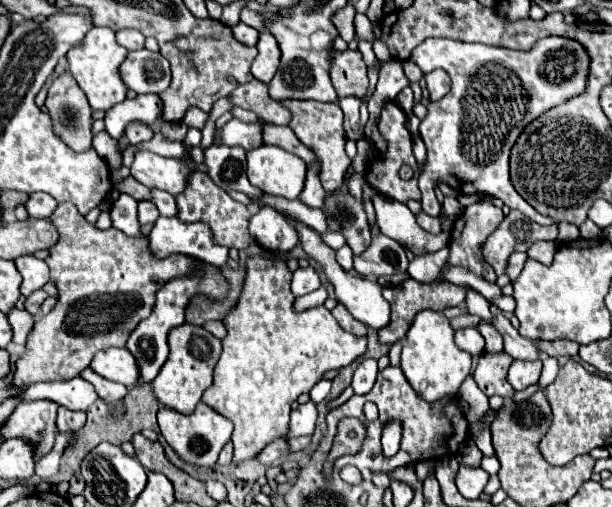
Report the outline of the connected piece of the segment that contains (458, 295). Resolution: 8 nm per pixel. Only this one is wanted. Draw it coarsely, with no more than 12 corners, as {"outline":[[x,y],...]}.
{"outline":[[413,278],[383,288],[391,320],[379,342],[405,338],[421,310],[461,306],[465,290]]}

